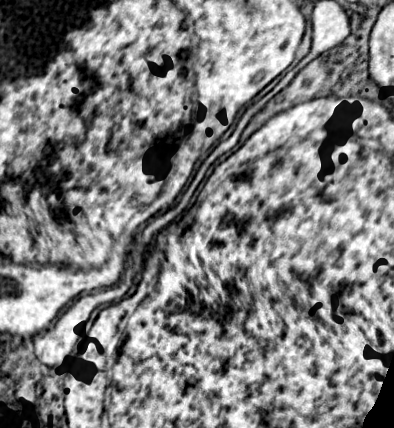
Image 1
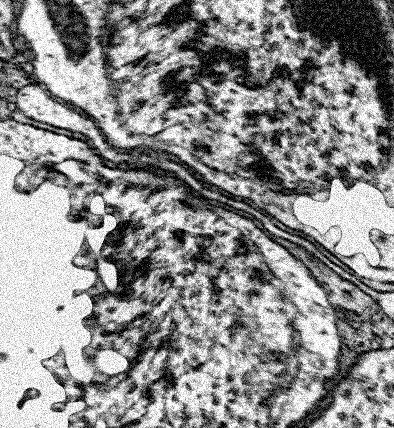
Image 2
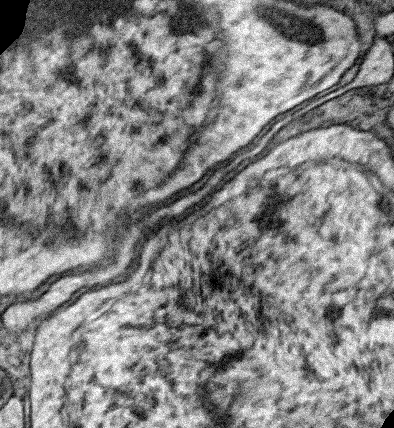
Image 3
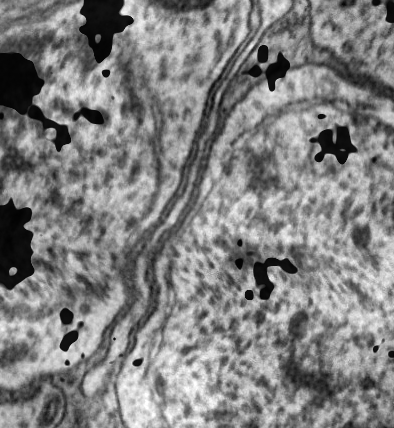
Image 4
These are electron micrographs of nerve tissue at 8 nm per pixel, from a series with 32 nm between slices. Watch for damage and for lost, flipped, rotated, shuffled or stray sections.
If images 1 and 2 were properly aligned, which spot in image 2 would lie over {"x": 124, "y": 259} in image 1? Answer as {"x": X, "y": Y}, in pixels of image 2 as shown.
{"x": 137, "y": 150}

